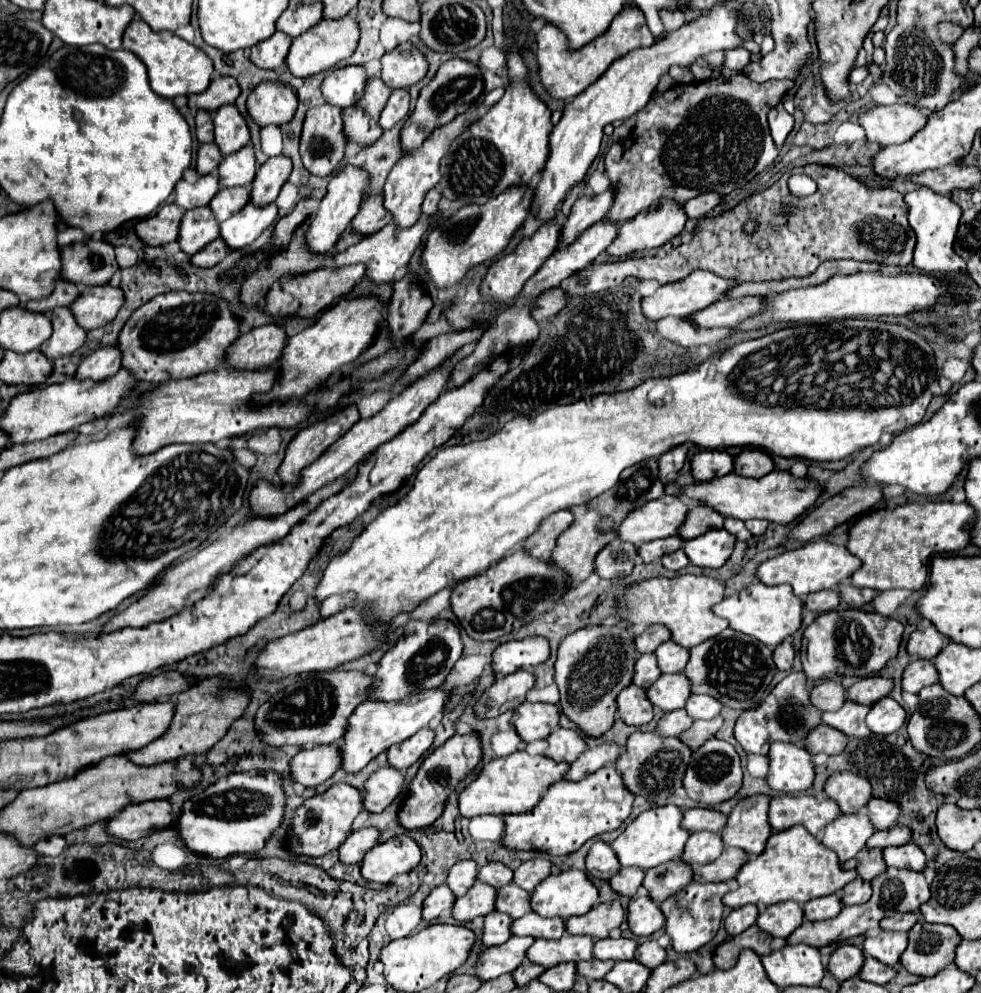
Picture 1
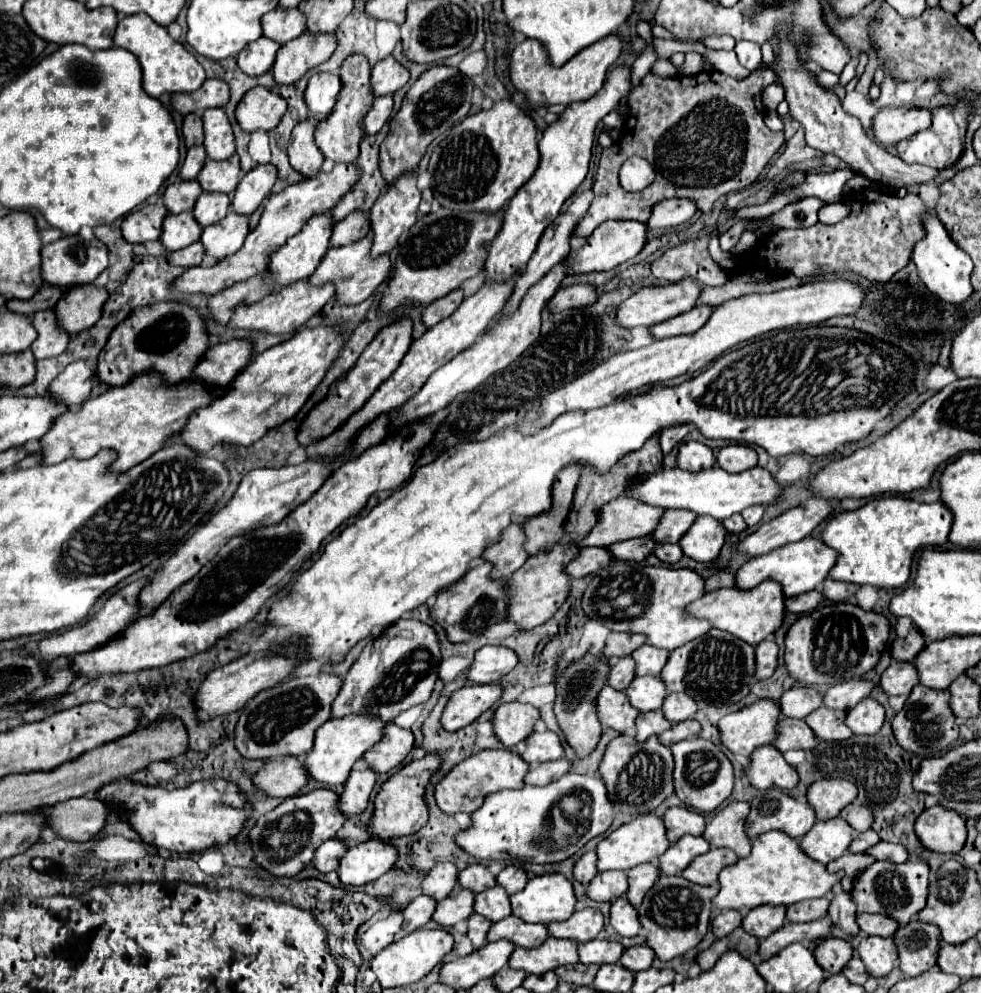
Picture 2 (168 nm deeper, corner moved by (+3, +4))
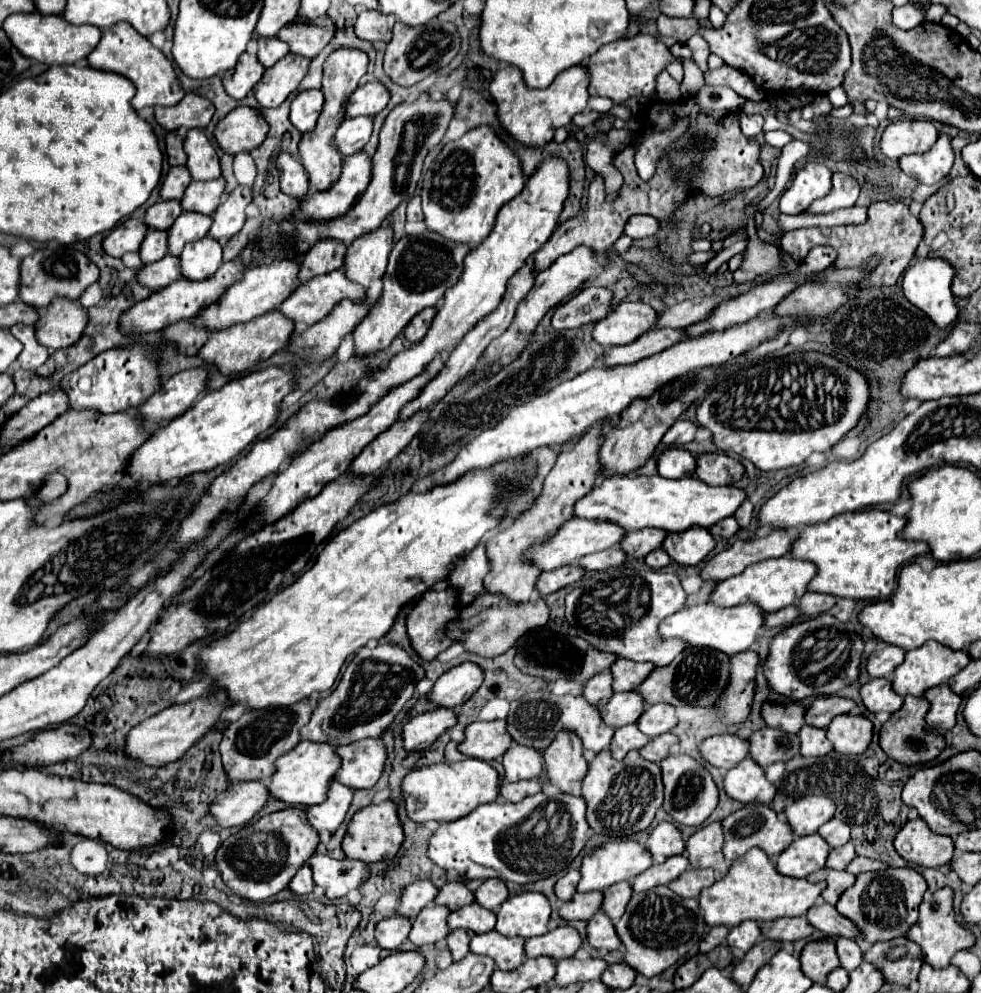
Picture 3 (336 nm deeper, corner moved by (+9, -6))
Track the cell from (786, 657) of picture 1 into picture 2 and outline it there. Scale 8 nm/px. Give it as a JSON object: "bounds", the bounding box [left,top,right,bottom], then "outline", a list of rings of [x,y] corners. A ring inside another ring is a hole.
{"bounds":[755,639,779,679],"outline":[[[767,639],[763,643],[757,645],[757,651],[755,651],[755,659],[757,659],[757,677],[759,679],[769,679],[775,669],[777,669],[777,655],[779,655],[779,647],[775,641]]]}

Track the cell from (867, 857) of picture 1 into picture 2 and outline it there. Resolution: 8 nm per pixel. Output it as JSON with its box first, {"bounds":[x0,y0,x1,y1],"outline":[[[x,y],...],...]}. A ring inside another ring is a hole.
{"bounds":[827,853,875,891],"outline":[[[847,853],[847,855],[831,861],[831,863],[827,865],[827,869],[829,869],[829,873],[845,871],[845,877],[843,877],[841,885],[843,885],[845,891],[851,891],[855,879],[857,879],[871,863],[875,863],[875,859],[873,859],[869,853]]]}

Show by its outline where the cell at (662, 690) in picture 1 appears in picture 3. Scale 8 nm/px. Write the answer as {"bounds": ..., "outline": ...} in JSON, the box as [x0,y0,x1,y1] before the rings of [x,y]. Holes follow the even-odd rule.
{"bounds":[599,691,645,729],"outline":[[[637,691],[613,693],[609,703],[603,705],[599,711],[601,711],[603,721],[609,727],[617,729],[617,727],[623,727],[623,725],[637,723],[637,717],[641,717],[641,713],[645,711],[645,701],[641,701]]]}

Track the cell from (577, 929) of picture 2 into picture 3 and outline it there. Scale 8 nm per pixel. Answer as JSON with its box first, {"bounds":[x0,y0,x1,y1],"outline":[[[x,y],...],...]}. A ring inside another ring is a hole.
{"bounds":[525,927,581,961],"outline":[[[557,927],[541,937],[533,937],[525,941],[527,957],[551,957],[555,961],[573,957],[581,945],[581,937],[573,927]]]}

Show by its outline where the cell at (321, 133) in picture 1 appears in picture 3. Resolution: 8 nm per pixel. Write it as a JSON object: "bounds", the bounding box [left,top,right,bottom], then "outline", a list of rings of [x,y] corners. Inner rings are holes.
{"bounds":[277,153,309,201],"outline":[[[283,153],[277,159],[277,169],[279,169],[281,191],[285,195],[295,197],[295,199],[301,201],[307,195],[307,189],[309,189],[309,179],[307,179],[307,173],[305,173],[303,165],[297,159]]]}

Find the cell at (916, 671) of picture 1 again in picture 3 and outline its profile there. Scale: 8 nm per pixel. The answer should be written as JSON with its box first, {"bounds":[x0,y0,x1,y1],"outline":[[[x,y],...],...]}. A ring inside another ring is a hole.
{"bounds":[859,679,903,713],"outline":[[[871,679],[859,689],[859,693],[861,693],[863,705],[871,713],[877,713],[877,711],[895,713],[903,705],[903,697],[893,693],[889,679]]]}

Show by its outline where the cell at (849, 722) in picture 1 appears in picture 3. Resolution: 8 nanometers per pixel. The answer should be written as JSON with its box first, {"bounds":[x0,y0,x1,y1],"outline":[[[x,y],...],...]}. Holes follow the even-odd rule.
{"bounds":[799,725,833,757],"outline":[[[805,725],[799,731],[799,739],[801,739],[801,755],[803,757],[821,757],[833,749],[829,745],[829,739],[825,737],[825,729]]]}

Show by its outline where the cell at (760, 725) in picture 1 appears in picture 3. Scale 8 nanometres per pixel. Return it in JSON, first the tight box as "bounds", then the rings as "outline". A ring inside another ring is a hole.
{"bounds":[697,733,749,771],"outline":[[[723,733],[723,735],[707,737],[705,741],[699,743],[697,749],[709,765],[729,771],[729,769],[733,769],[733,765],[737,765],[747,755],[749,743],[739,739],[737,735]]]}

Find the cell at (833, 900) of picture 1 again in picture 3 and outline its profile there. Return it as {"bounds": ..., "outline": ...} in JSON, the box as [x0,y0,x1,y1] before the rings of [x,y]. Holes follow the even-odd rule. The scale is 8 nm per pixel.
{"bounds":[759,917,813,943],"outline":[[[783,917],[777,921],[761,921],[759,927],[765,939],[773,939],[779,943],[807,939],[813,933],[813,927],[807,925],[805,917]]]}

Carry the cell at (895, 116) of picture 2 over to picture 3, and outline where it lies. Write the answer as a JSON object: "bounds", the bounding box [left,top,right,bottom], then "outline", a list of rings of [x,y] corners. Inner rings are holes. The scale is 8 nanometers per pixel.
{"bounds":[881,119,939,159],"outline":[[[899,119],[891,121],[883,131],[881,149],[889,159],[899,159],[907,153],[925,153],[933,147],[939,133],[931,121]]]}

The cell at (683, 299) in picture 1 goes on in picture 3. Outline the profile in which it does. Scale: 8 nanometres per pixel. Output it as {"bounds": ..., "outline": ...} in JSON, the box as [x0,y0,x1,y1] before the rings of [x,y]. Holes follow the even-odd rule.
{"bounds":[591,301,657,347],"outline":[[[641,301],[619,303],[605,319],[595,323],[591,337],[603,347],[627,345],[653,329],[653,321],[657,321],[657,313],[649,305]]]}

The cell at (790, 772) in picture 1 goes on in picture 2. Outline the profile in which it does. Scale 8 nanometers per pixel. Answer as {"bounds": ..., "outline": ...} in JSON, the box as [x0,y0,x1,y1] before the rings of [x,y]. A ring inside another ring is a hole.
{"bounds":[747,745,799,791],"outline":[[[773,745],[757,747],[751,753],[751,767],[747,769],[747,777],[753,787],[759,791],[765,789],[793,789],[799,783],[799,773],[793,765],[789,765],[783,753]]]}

